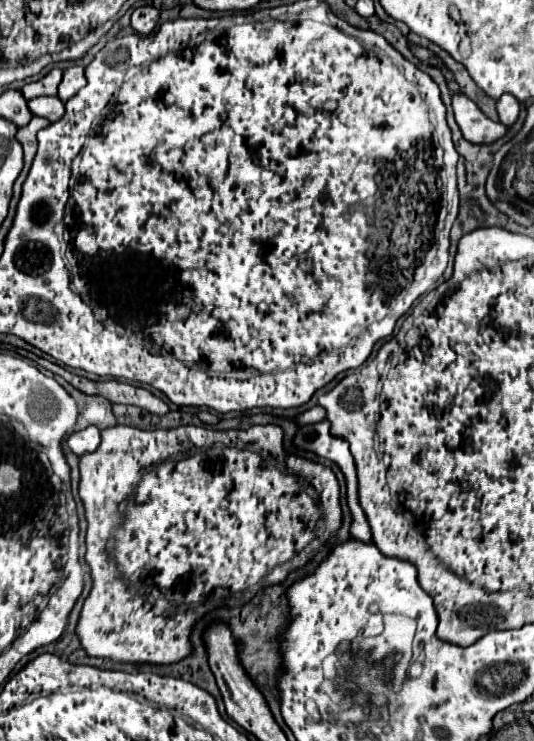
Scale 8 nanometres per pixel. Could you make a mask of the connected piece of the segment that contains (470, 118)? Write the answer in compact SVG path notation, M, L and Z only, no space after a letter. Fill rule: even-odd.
M452 96L452 108L456 122L464 138L472 144L492 144L506 136L506 126L490 120L468 96Z

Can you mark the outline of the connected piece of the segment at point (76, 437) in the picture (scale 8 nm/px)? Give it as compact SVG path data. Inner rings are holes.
M88 426L86 430L80 430L80 432L74 432L70 438L68 438L68 448L82 456L82 454L90 454L94 452L98 446L100 446L100 430L96 426Z

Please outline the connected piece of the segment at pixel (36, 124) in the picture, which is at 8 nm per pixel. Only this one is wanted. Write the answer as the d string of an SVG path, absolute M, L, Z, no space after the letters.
M34 116L26 126L18 128L16 140L18 140L18 142L22 144L22 148L24 148L24 164L32 164L34 154L36 154L36 132L38 132L40 128L46 128L48 124L50 124L48 120Z

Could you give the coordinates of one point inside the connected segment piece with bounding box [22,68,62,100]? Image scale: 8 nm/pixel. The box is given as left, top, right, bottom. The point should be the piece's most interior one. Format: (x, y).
(47, 85)

